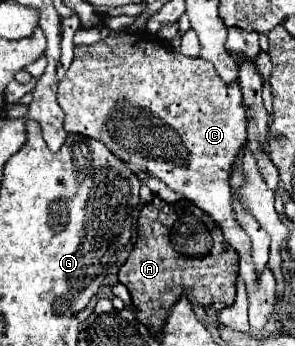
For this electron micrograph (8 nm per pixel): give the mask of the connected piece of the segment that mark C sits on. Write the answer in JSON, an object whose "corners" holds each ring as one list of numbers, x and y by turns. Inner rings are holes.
{"corners":[[145,29,139,33,115,31,99,43,75,47,75,59,65,77,59,81,57,101,65,113,63,129,67,133,81,133,101,141,111,153,115,153,115,157,131,165,131,169,161,179,179,195,195,201,199,209,217,221,227,243,239,253,239,277,247,287,251,329,263,329,273,311,275,279,271,273,257,273,251,257,251,239,235,219,229,191,229,169,237,149,245,141,245,113,241,107,239,81,235,79,227,85,209,61,175,53,167,41,157,39]]}

